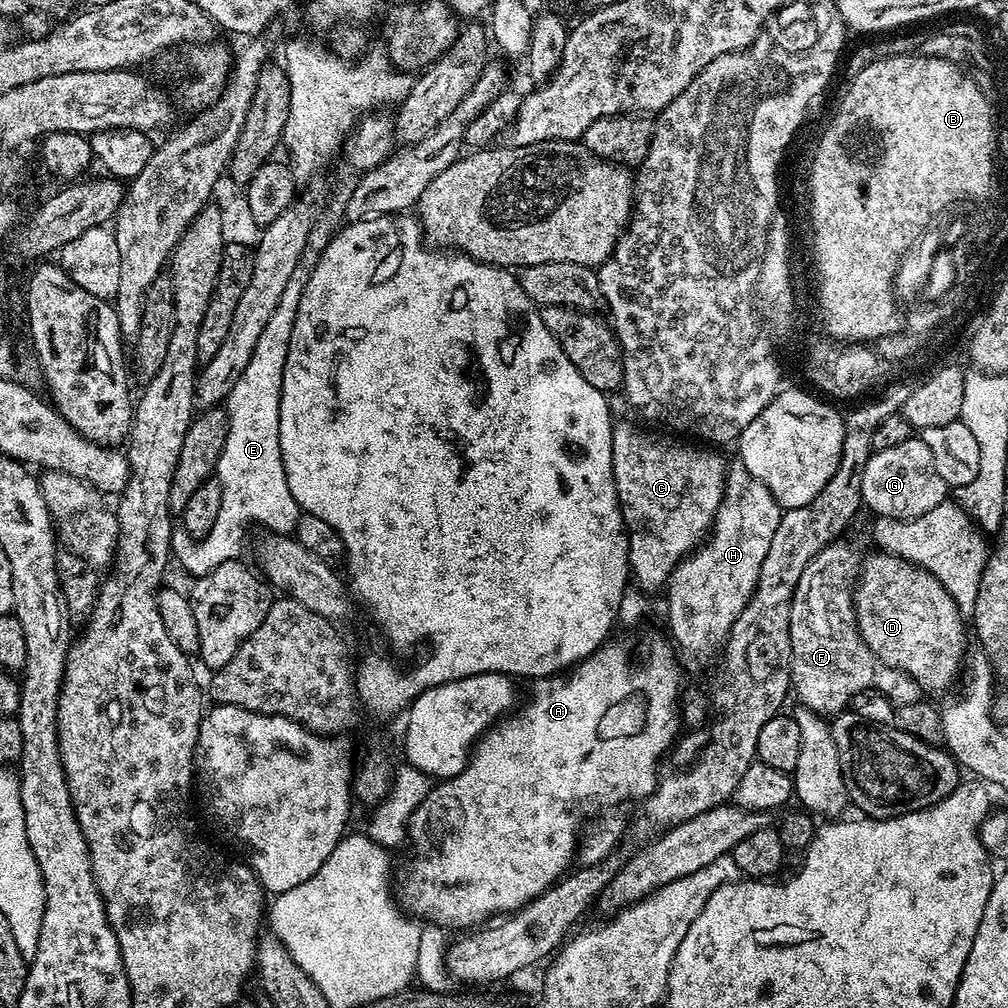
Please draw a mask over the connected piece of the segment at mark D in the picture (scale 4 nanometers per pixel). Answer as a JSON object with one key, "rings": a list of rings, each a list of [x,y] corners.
{"rings":[[[874,552],[869,560],[867,557],[861,563],[858,579],[854,584],[856,624],[861,638],[886,667],[894,667],[909,675],[918,684],[921,693],[946,691],[955,682],[956,675],[962,672],[962,665],[966,660],[965,617],[961,615],[956,601],[943,588],[938,578],[927,570],[888,552]]]}

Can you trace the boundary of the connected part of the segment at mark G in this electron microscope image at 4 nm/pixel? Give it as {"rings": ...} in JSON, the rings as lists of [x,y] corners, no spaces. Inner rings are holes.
{"rings":[[[913,438],[901,442],[899,446],[890,446],[890,450],[873,452],[866,462],[866,470],[862,470],[863,507],[869,508],[876,516],[904,520],[918,518],[939,503],[947,501],[949,496],[948,483],[942,478],[942,474],[938,474],[938,470],[934,470],[934,457],[931,456],[930,446],[926,446],[923,438]]]}

